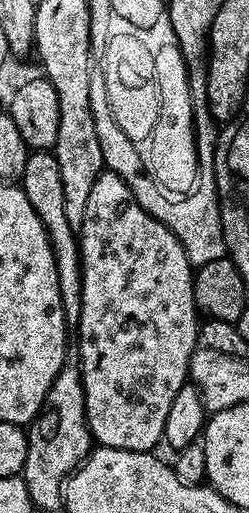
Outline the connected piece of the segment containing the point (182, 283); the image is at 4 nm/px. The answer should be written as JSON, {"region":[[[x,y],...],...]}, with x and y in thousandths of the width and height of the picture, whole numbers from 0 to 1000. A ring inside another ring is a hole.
{"region":[[[414,329],[402,345],[386,345],[386,361],[369,361],[369,378],[353,382],[353,407],[337,415],[337,431],[313,460],[313,489],[329,495],[329,600],[321,626],[305,634],[313,645],[313,692],[329,717],[329,749],[337,750],[337,789],[345,819],[373,862],[398,871],[450,875],[514,875],[518,879],[614,881],[631,864],[655,862],[659,828],[675,821],[675,797],[691,797],[691,782],[707,766],[755,745],[763,698],[803,674],[803,608],[779,585],[779,532],[755,501],[739,493],[739,478],[675,444],[643,439],[627,423],[610,423],[530,384],[530,368],[458,333]]]}

